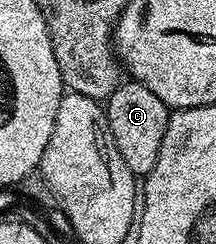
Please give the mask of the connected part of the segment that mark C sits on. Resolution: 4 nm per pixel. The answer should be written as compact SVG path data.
M132 80L122 81L121 85L115 88L115 92L109 94L104 107L107 124L111 128L111 136L115 140L115 148L119 148L119 156L123 156L123 164L127 164L127 168L134 176L149 174L151 168L155 168L155 160L159 160L159 144L163 144L163 132L167 132L170 107L165 106L163 100L159 100L159 96L155 96L155 92L151 92L151 88Z

